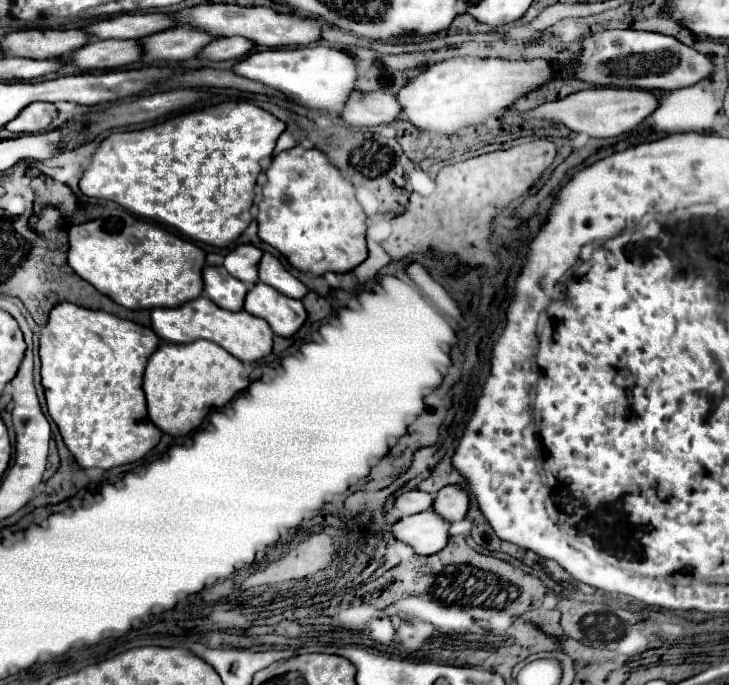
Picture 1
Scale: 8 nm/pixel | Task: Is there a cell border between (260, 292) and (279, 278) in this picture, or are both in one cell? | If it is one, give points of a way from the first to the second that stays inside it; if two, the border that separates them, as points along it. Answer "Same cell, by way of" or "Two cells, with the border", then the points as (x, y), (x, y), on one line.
Two cells, with the border (258, 281), (268, 283), (269, 285), (271, 285), (271, 287), (277, 289), (277, 291), (283, 292), (283, 295), (291, 296), (293, 299), (302, 300)

